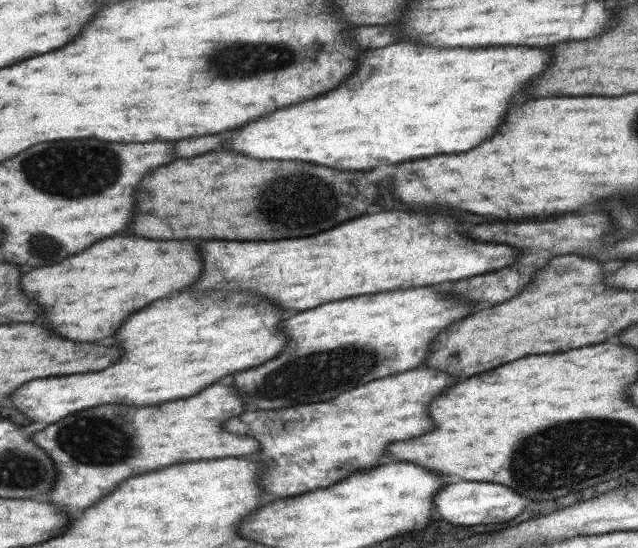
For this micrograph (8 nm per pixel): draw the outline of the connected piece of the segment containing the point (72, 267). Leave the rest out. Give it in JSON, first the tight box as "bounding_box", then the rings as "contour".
{"bounding_box":[25,237,201,341],"contour":[[[109,237],[101,243],[93,243],[93,247],[81,255],[57,263],[57,267],[41,267],[25,273],[25,291],[45,307],[45,327],[53,327],[53,331],[61,331],[61,335],[69,335],[69,339],[97,341],[109,337],[109,333],[113,335],[125,317],[137,313],[151,301],[195,283],[201,277],[201,271],[201,257],[189,241],[163,243],[143,237]]]}

